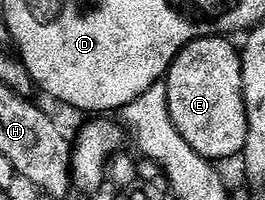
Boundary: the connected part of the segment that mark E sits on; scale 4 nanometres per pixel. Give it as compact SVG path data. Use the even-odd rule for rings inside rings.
M220 34L202 36L192 40L176 56L176 61L168 68L168 113L182 138L200 156L213 162L221 162L227 156L239 157L246 146L248 137L248 115L244 105L244 83L242 82L242 56L231 44L231 39Z

